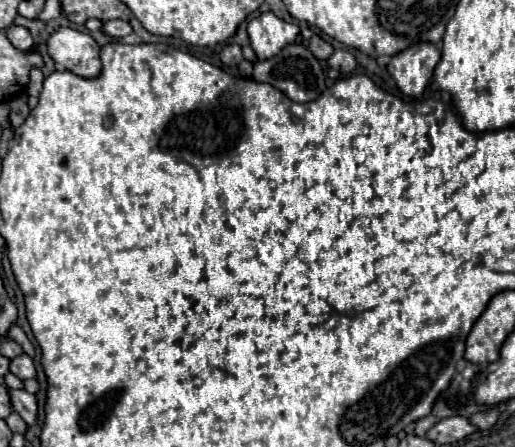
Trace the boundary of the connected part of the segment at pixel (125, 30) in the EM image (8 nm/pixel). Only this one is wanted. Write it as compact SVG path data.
M108 20L102 24L102 32L112 38L124 38L124 36L132 34L132 26L124 20Z

